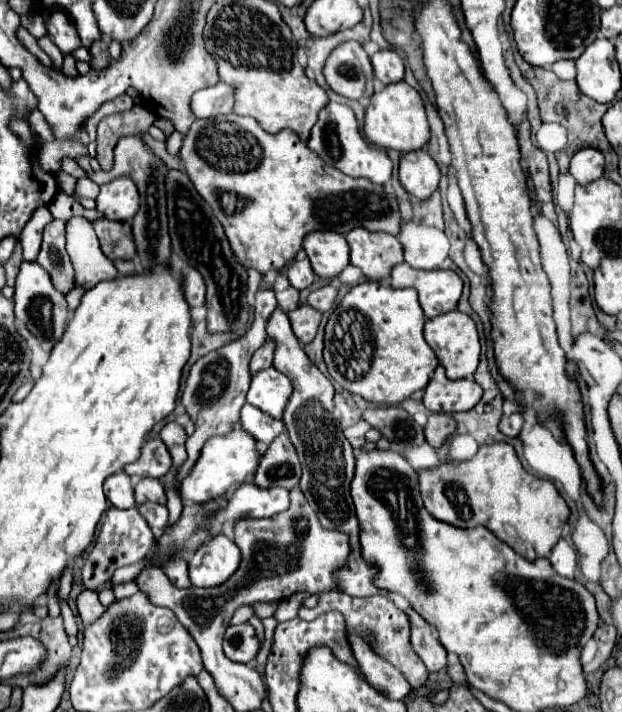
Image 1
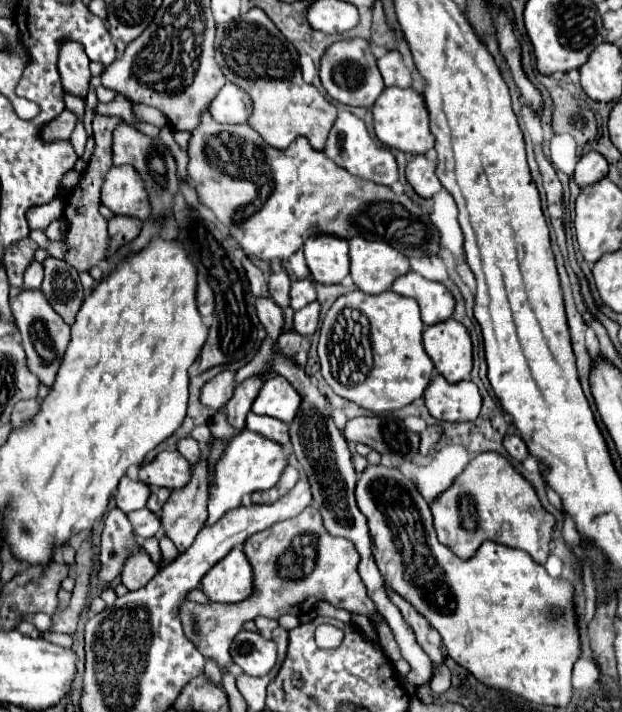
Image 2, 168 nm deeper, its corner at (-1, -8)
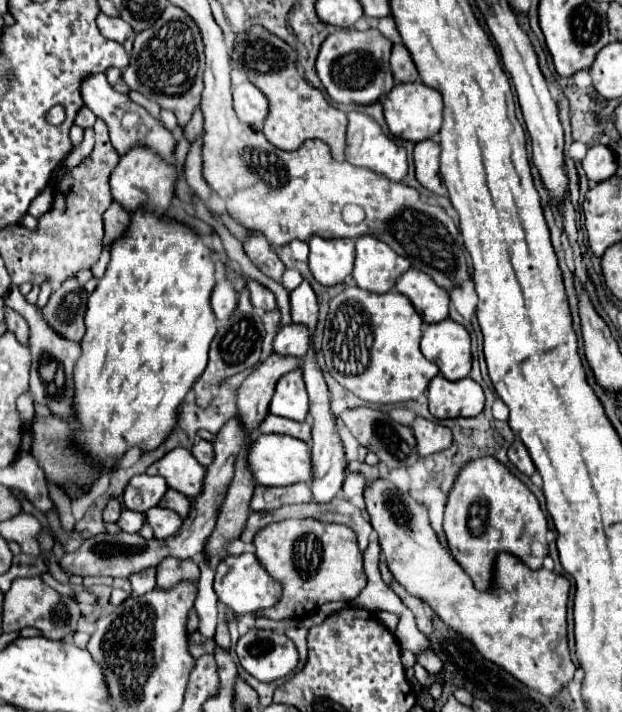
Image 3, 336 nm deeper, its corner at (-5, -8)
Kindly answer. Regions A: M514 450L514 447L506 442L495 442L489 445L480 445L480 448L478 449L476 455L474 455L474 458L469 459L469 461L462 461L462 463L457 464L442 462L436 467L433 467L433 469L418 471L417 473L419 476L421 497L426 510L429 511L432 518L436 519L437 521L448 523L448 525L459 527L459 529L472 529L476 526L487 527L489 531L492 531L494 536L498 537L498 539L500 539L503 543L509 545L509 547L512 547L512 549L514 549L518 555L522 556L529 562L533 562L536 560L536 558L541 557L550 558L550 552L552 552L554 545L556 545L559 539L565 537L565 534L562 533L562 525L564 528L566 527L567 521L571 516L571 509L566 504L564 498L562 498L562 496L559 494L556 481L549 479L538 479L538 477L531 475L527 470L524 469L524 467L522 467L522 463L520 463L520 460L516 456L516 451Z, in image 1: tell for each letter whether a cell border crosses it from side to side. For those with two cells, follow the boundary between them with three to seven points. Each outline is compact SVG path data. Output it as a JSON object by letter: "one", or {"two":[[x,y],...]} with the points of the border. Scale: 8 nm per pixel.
{"A":"one"}

